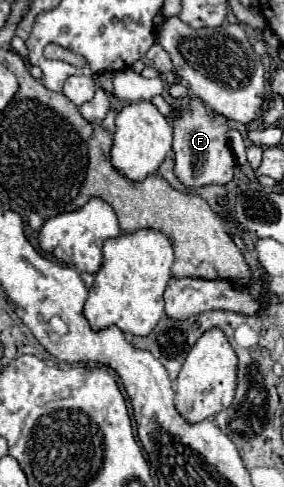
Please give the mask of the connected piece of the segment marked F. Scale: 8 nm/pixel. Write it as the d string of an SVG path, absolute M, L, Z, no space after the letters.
M200 105L196 109L182 111L172 123L172 127L174 127L174 159L176 159L174 171L176 171L176 177L186 187L230 183L236 167L236 159L232 149L226 143L228 125L224 117L218 117L218 119L208 117L208 107Z

